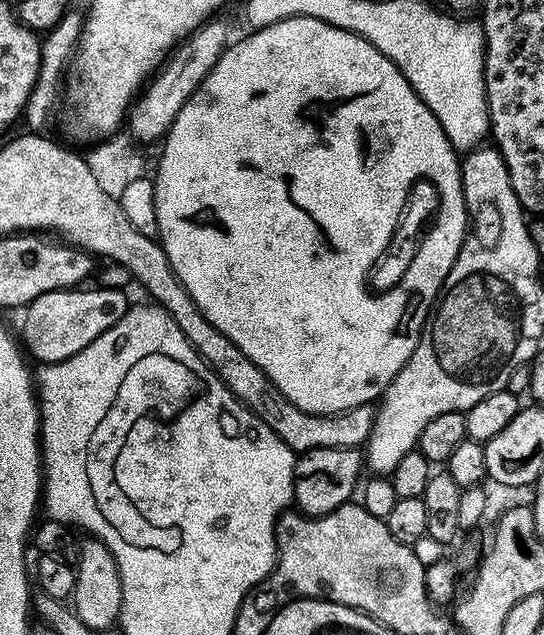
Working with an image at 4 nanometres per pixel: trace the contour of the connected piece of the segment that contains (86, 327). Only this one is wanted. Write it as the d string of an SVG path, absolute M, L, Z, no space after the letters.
M105 287L103 289L74 289L67 290L52 290L51 293L43 293L37 297L35 301L29 303L24 310L23 315L23 337L21 336L22 344L28 351L28 354L37 359L40 364L58 363L59 361L67 360L68 357L73 357L75 353L79 353L87 345L95 339L95 337L106 332L111 325L115 325L129 311L131 300L128 299L126 293L121 289L113 289Z

